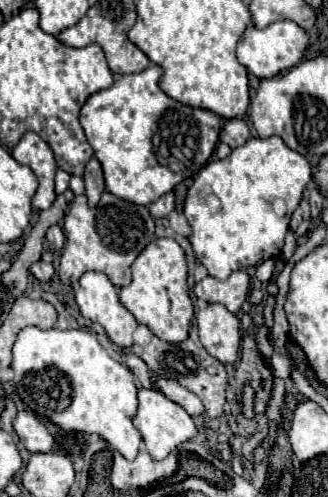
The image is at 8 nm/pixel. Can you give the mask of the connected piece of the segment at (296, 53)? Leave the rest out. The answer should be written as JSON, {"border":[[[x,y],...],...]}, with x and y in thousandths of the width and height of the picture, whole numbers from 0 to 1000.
{"border":[[[838,42],[808,58],[759,50],[723,91],[723,119],[735,131],[753,135],[759,147],[771,147],[790,159],[808,159],[899,135],[918,123],[936,91],[942,91],[942,70],[930,66],[924,54],[912,54],[893,42]]]}

